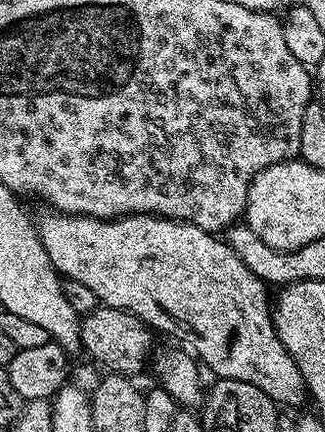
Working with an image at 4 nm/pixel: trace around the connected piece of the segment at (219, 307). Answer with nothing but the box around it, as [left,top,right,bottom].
[37,211,308,407]

